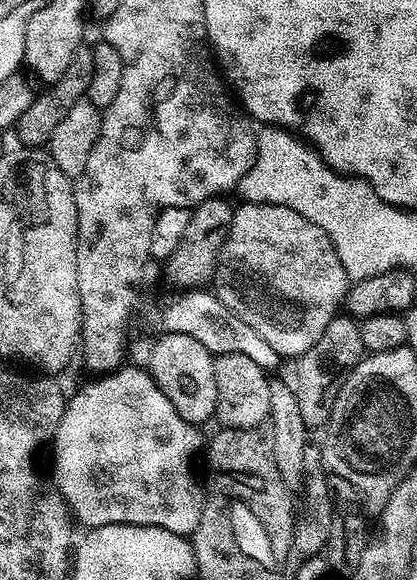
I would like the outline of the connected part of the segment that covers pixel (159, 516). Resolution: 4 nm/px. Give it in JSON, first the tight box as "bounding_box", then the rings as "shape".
{"bounding_box":[52,364,204,536],"shape":[[[129,364],[123,365],[117,370],[103,373],[95,382],[90,382],[87,386],[82,386],[73,395],[67,397],[66,407],[60,416],[58,426],[52,435],[52,445],[54,444],[54,482],[53,489],[62,495],[63,501],[66,502],[66,509],[70,511],[75,519],[78,518],[83,522],[83,527],[93,528],[95,526],[107,526],[108,524],[128,524],[129,526],[155,526],[156,528],[164,528],[168,532],[176,532],[183,536],[193,535],[195,528],[200,524],[200,516],[202,515],[202,499],[200,486],[194,483],[194,478],[190,475],[190,457],[194,453],[201,451],[204,446],[204,438],[202,442],[202,434],[197,425],[192,422],[185,422],[180,416],[180,412],[176,412],[176,408],[172,408],[172,400],[168,400],[168,396],[164,396],[164,392],[160,392],[160,388],[155,384],[154,378],[145,369],[137,370]]]}

